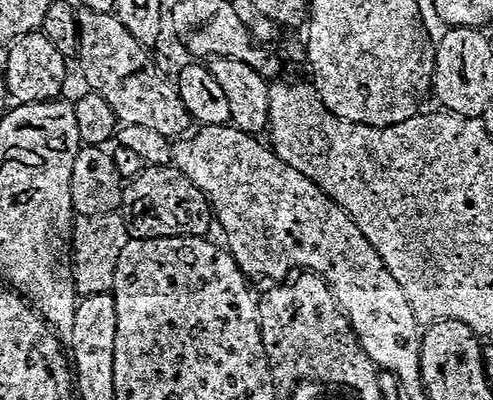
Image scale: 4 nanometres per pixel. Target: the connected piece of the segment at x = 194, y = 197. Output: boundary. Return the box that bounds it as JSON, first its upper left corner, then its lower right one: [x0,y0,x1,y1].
[125,165,213,241]

